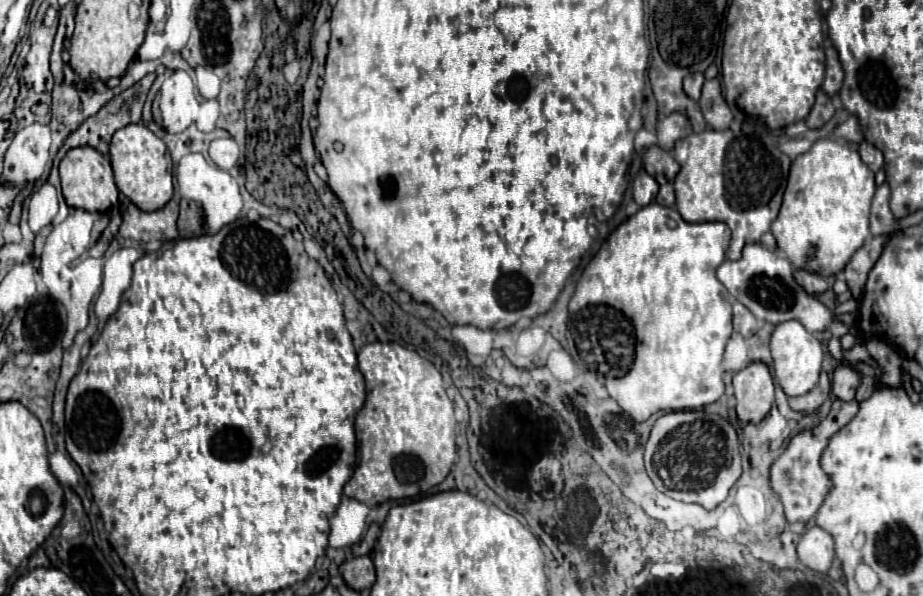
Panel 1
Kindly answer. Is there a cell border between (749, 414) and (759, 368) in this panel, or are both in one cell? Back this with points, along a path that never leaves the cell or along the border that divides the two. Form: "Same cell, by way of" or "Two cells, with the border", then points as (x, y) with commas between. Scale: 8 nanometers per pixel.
Same cell, by way of (750, 391)

